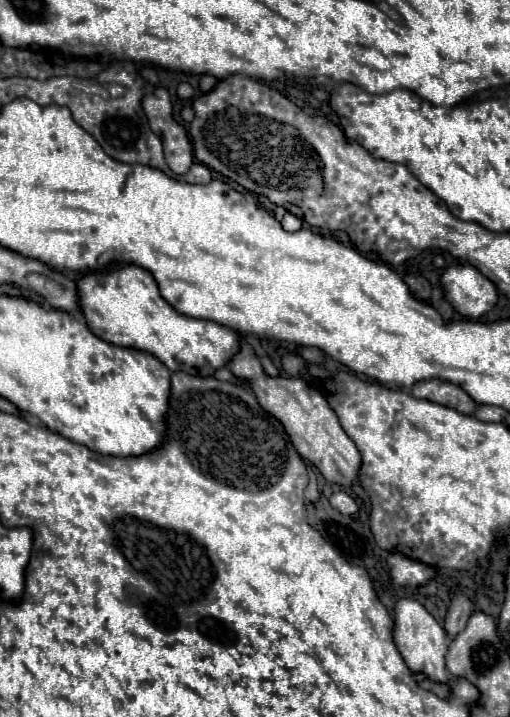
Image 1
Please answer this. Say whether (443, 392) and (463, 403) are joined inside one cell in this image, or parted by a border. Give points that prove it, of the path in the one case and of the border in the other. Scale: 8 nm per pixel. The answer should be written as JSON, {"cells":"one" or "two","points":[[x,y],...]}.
{"cells":"one","points":[[456,391]]}

